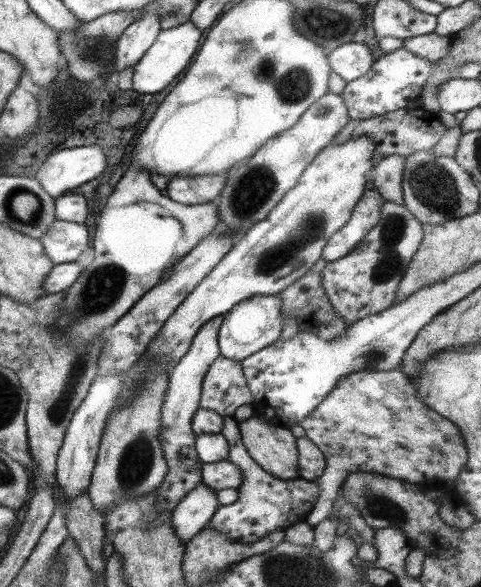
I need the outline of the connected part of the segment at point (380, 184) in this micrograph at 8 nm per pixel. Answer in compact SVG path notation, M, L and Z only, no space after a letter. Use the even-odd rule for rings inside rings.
M384 156L375 166L375 176L371 187L383 198L384 202L393 202L403 205L402 200L402 172L405 165L405 157Z

